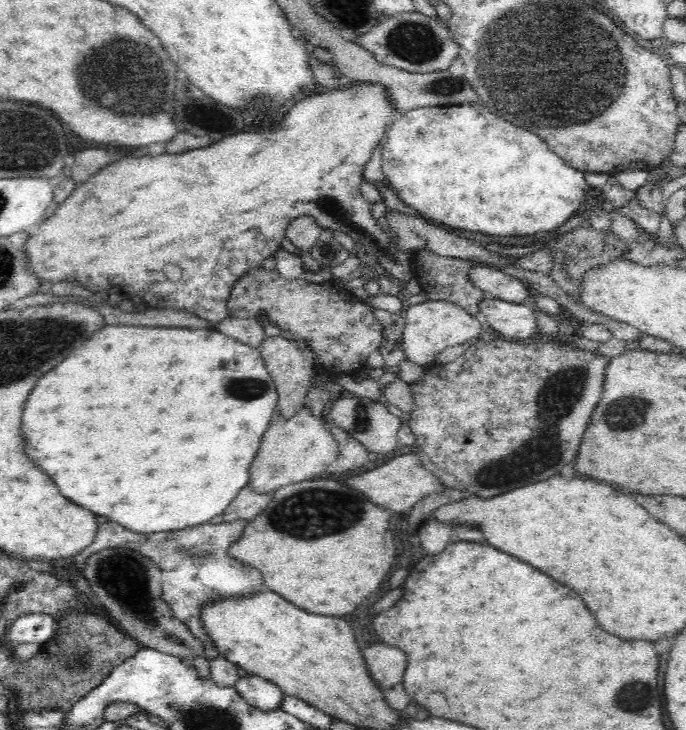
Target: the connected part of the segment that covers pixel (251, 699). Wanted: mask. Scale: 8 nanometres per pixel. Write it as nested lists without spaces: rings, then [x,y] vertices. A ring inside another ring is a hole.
[[[248,673],[248,676],[240,675],[235,681],[236,690],[252,707],[265,712],[280,710],[283,692],[273,682],[252,673]]]

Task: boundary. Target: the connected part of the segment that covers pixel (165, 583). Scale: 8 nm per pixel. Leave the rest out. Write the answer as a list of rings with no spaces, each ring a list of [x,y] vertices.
[[[246,519],[223,521],[220,524],[208,521],[180,530],[140,534],[124,526],[116,526],[116,522],[104,522],[98,526],[94,542],[75,554],[76,569],[80,576],[83,576],[82,567],[86,559],[104,549],[126,547],[140,552],[162,573],[161,598],[170,608],[172,617],[180,621],[196,641],[200,641],[206,659],[215,659],[221,654],[204,627],[202,616],[205,607],[211,603],[222,603],[231,599],[247,600],[268,590],[260,570],[229,554],[232,544],[244,536],[244,528],[248,523],[249,520]]]

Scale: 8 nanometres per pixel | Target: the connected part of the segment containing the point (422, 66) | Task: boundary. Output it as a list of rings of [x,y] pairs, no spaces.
[[[419,11],[382,13],[370,30],[356,35],[353,41],[372,53],[384,66],[421,73],[448,69],[459,52],[457,42],[443,21],[438,17],[430,18]]]

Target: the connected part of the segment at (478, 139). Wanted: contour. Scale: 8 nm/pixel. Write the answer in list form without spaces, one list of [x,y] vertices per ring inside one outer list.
[[[463,103],[462,105],[447,106],[420,106],[406,112],[398,122],[392,124],[388,136],[383,140],[380,156],[382,160],[382,174],[385,182],[398,198],[407,204],[407,209],[416,209],[420,216],[433,223],[442,223],[454,229],[462,229],[471,233],[481,233],[492,236],[523,237],[535,235],[538,232],[552,232],[556,228],[574,216],[586,198],[588,189],[585,181],[585,173],[568,165],[562,158],[559,158],[542,138],[532,132],[526,132],[498,116],[494,116],[486,106],[480,104]]]

